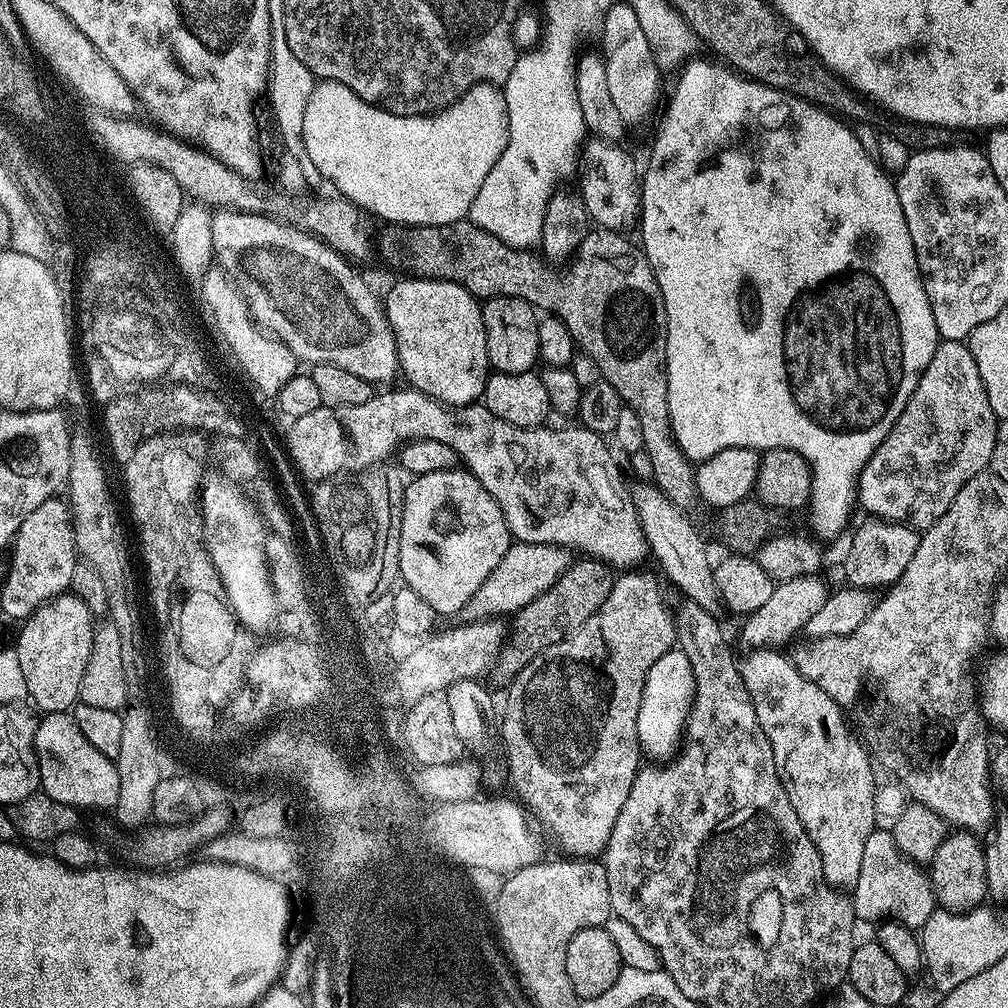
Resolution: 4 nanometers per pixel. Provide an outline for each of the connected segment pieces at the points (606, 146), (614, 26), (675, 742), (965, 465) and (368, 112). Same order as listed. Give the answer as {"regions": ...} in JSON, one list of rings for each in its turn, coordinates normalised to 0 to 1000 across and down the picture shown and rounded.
{"regions":[[[[584,138],[577,147],[577,171],[579,167],[579,176],[575,179],[573,193],[578,198],[583,209],[584,219],[590,225],[600,226],[606,230],[623,232],[635,221],[635,188],[637,186],[637,175],[631,171],[631,163],[627,160],[627,155],[623,151],[615,148],[616,144],[611,141],[601,139]]],[[[622,2],[611,3],[604,12],[599,13],[594,36],[599,43],[597,55],[601,65],[601,82],[613,113],[617,113],[620,124],[623,125],[641,122],[647,114],[648,116],[652,114],[657,103],[657,95],[655,99],[657,68],[651,63],[651,54],[645,42],[641,42],[641,34],[637,34],[637,22],[633,22],[633,14],[629,14],[629,10]]],[[[668,645],[657,649],[657,653],[653,653],[649,661],[645,661],[633,704],[633,732],[636,743],[642,749],[644,746],[645,749],[652,750],[655,753],[652,755],[655,756],[672,749],[689,688],[690,678],[687,672],[687,659],[679,647]]],[[[934,337],[927,347],[927,355],[911,375],[907,391],[899,399],[895,411],[887,419],[883,431],[867,446],[863,458],[853,468],[851,500],[862,508],[862,513],[872,514],[886,520],[899,520],[903,524],[916,526],[927,522],[942,498],[950,494],[950,486],[966,474],[986,450],[990,418],[986,407],[982,407],[982,395],[978,395],[978,383],[970,371],[970,359],[966,359],[959,340],[950,337]]],[[[472,83],[466,89],[462,89],[454,98],[438,107],[436,111],[430,111],[424,115],[392,115],[378,107],[372,107],[370,103],[364,103],[355,93],[344,89],[329,89],[333,91],[317,91],[311,89],[304,101],[304,113],[300,113],[300,151],[306,154],[306,159],[330,183],[332,189],[343,198],[348,198],[354,206],[362,211],[370,210],[373,214],[385,218],[389,224],[416,224],[419,222],[445,222],[451,218],[461,217],[468,201],[474,196],[474,188],[482,181],[482,173],[490,169],[490,161],[498,157],[498,149],[504,144],[504,106],[500,100],[500,92],[491,83]]]]}

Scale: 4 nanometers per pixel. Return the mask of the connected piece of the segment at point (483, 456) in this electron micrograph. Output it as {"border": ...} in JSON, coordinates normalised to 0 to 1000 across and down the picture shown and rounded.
{"border":[[[400,383],[401,385],[393,385],[390,389],[374,388],[363,399],[358,399],[355,403],[331,403],[330,405],[317,404],[309,411],[300,411],[296,415],[296,419],[290,423],[288,433],[290,435],[290,447],[293,448],[294,456],[297,456],[298,463],[302,464],[308,472],[322,472],[327,468],[336,467],[337,463],[344,464],[349,468],[357,468],[361,464],[369,464],[372,460],[380,460],[386,455],[385,451],[392,449],[394,445],[405,439],[406,437],[434,437],[435,438],[442,438],[442,442],[446,442],[452,447],[455,457],[463,467],[474,474],[474,478],[478,478],[478,482],[482,486],[482,490],[486,490],[486,494],[490,494],[490,498],[494,498],[494,506],[498,506],[498,514],[502,514],[504,524],[508,527],[509,533],[518,540],[552,540],[555,544],[563,544],[570,546],[572,544],[575,550],[588,556],[596,556],[608,565],[627,565],[635,560],[644,551],[643,536],[639,532],[639,527],[635,521],[635,515],[631,513],[631,503],[627,497],[624,485],[619,484],[619,476],[611,469],[611,464],[607,461],[607,452],[603,449],[604,438],[600,434],[595,433],[592,429],[587,429],[584,425],[578,423],[570,423],[571,425],[548,425],[537,423],[535,425],[519,425],[518,423],[506,423],[506,419],[498,419],[498,415],[494,415],[494,411],[486,411],[486,407],[478,399],[470,401],[462,401],[459,403],[441,403],[435,400],[431,395],[427,395],[423,391],[413,388],[408,383]]]}

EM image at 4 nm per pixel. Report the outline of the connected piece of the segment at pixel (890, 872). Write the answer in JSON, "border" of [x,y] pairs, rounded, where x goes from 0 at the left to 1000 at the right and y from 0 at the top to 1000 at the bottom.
{"border":[[[870,823],[859,831],[859,840],[855,842],[855,863],[851,863],[851,875],[843,883],[843,892],[850,914],[890,913],[906,923],[913,922],[919,911],[931,901],[922,866],[893,846],[881,823]]]}

